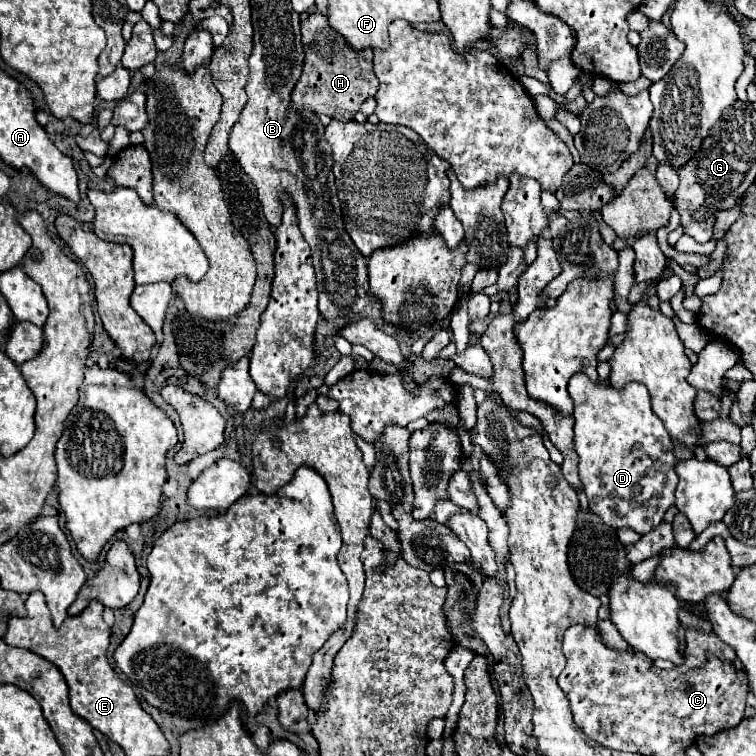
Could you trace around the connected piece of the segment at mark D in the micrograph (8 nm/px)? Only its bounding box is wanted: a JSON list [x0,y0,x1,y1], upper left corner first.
[569,373,675,535]

